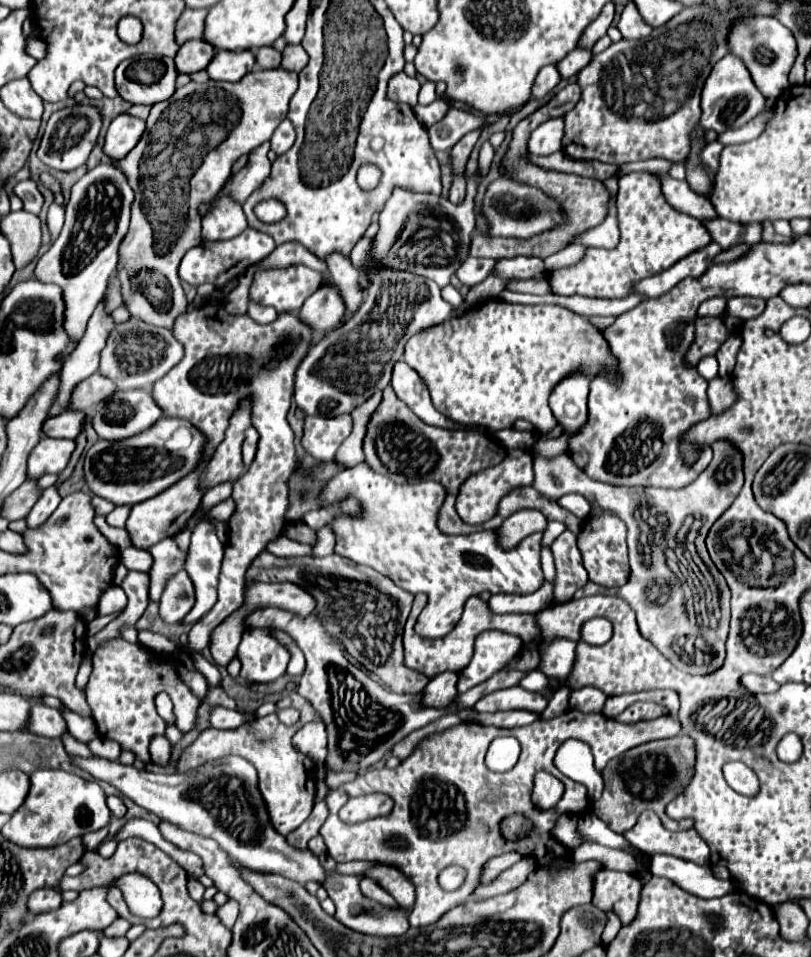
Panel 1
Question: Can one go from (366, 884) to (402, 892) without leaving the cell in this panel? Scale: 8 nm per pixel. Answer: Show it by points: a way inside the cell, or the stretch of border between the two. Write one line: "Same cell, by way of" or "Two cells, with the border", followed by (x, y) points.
Two cells, with the border (366, 878), (372, 879), (377, 885), (380, 885), (387, 891), (395, 899), (398, 906)

